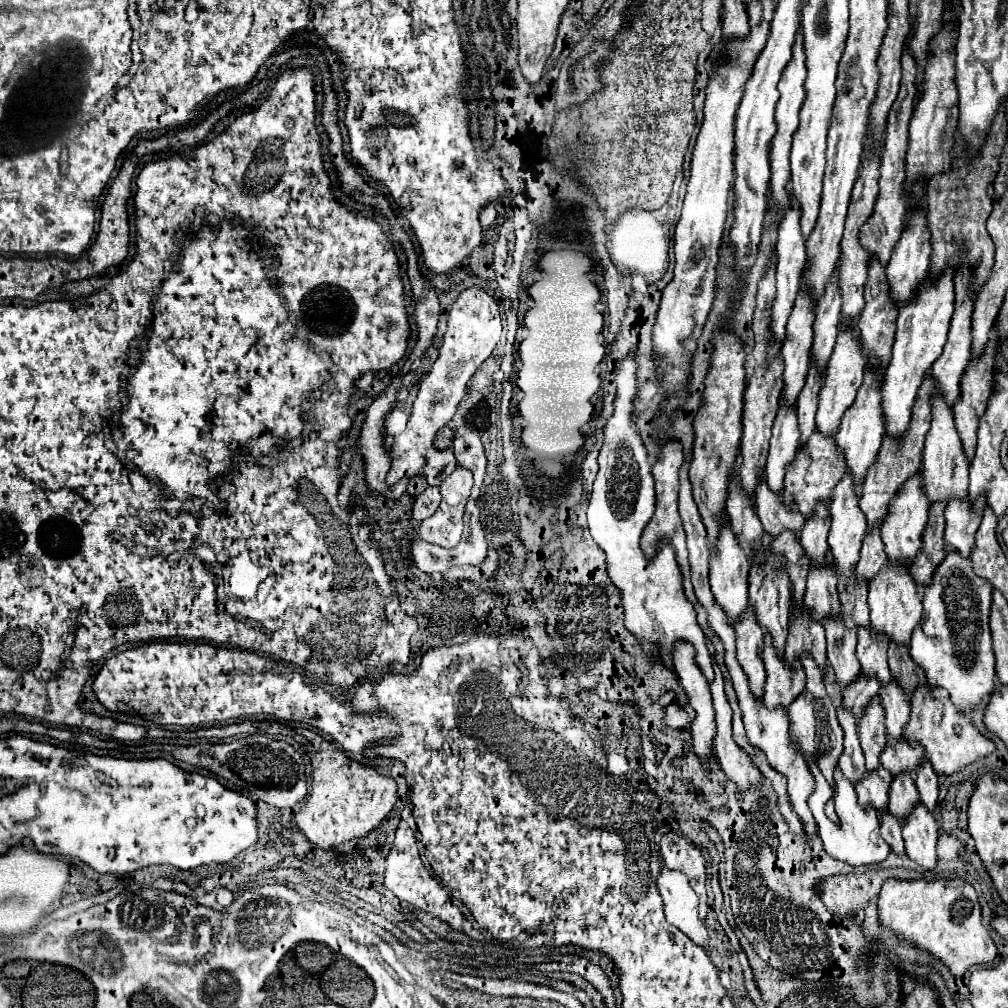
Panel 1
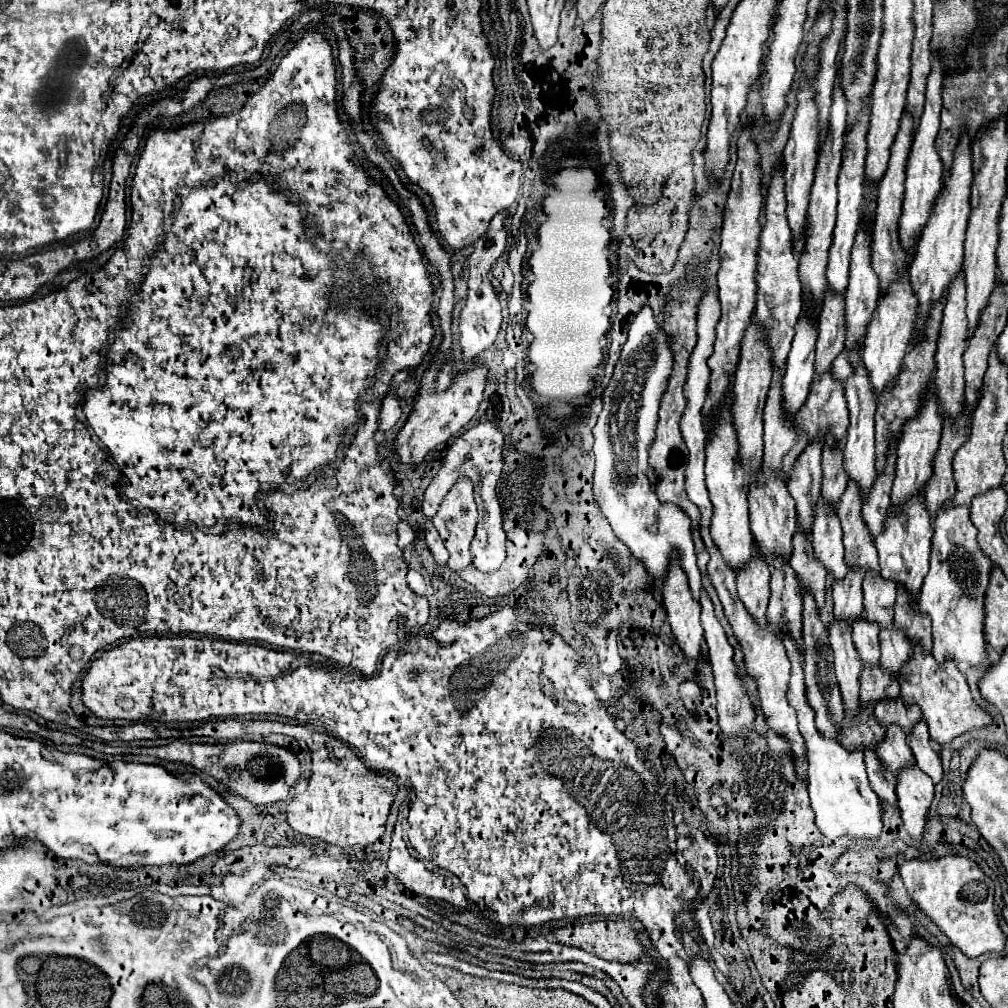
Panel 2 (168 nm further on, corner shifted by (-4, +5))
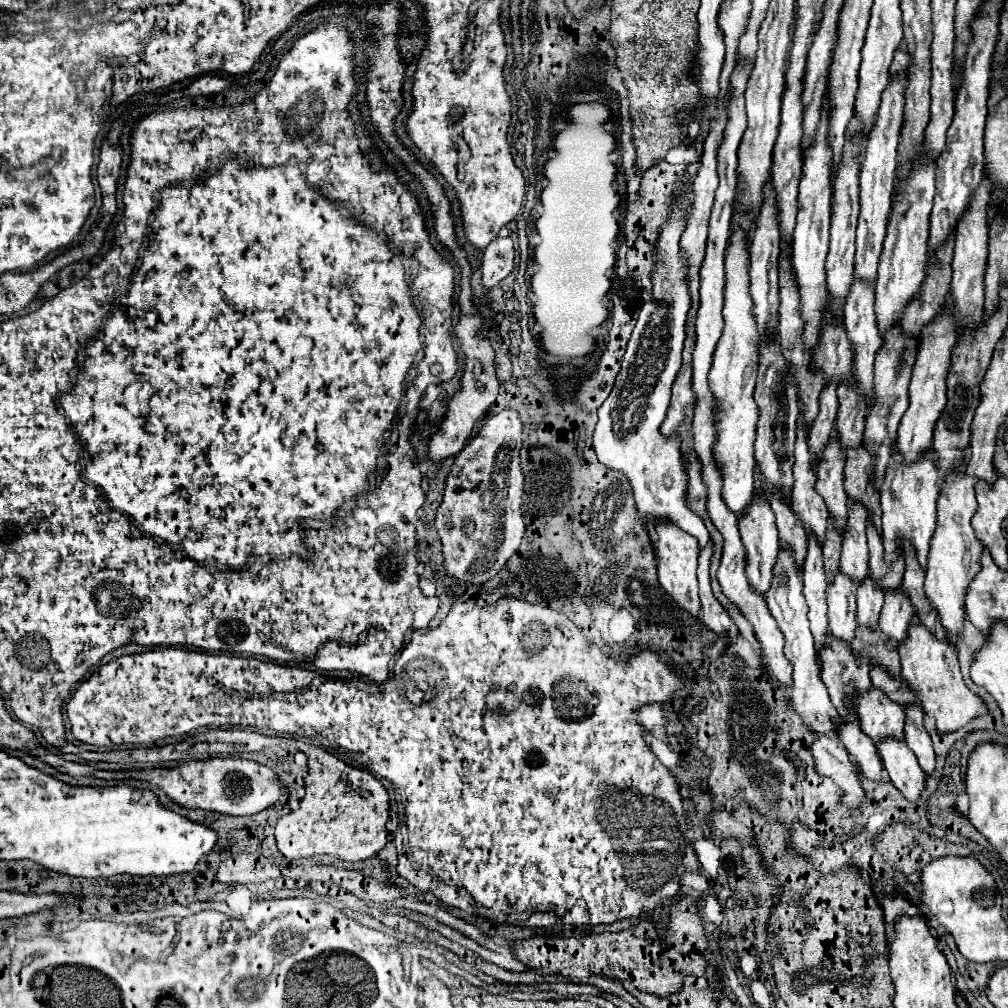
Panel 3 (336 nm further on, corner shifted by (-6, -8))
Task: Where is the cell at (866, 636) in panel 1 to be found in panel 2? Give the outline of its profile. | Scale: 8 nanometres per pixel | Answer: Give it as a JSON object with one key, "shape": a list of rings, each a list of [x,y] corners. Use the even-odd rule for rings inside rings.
{"shape":[[[864,579],[864,613],[870,623],[876,623],[880,629],[892,629],[892,613],[896,601],[896,583],[880,579]]]}

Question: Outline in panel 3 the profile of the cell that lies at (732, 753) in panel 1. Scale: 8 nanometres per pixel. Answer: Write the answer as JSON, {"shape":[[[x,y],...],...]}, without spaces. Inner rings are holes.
{"shape":[[[708,542],[706,548],[702,548],[698,556],[698,582],[700,582],[700,602],[702,602],[702,616],[700,620],[706,622],[708,628],[712,628],[718,634],[728,634],[728,644],[736,644],[736,634],[738,628],[732,622],[728,610],[714,598],[712,588],[710,588],[710,558],[712,558],[712,542]]]}

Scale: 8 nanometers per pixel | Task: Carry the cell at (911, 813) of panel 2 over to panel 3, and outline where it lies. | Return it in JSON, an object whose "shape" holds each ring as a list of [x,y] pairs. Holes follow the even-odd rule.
{"shape":[[[892,736],[880,740],[876,748],[894,786],[902,792],[904,798],[918,802],[920,792],[924,790],[924,770],[920,768],[914,752],[906,746],[904,740]]]}

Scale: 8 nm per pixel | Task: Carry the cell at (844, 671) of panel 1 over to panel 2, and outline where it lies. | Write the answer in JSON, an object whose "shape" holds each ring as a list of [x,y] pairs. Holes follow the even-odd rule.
{"shape":[[[848,571],[840,583],[834,583],[832,599],[836,619],[854,623],[862,617],[862,579],[864,575],[860,571]]]}

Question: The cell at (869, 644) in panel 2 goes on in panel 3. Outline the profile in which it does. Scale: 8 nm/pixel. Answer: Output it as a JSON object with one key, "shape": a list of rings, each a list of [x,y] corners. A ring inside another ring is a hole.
{"shape":[[[868,574],[858,586],[856,586],[856,596],[858,596],[858,622],[870,628],[878,628],[878,616],[884,604],[884,592],[880,586],[874,584],[872,576]]]}

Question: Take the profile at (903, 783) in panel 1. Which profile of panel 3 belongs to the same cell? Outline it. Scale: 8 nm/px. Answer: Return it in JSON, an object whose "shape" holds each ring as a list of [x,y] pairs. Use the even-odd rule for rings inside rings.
{"shape":[[[880,688],[856,690],[856,710],[862,716],[862,730],[874,742],[880,742],[884,736],[902,738],[904,712]]]}

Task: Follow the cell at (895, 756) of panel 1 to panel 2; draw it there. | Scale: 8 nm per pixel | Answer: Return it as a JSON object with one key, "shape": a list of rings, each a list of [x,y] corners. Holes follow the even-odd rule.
{"shape":[[[900,699],[878,703],[874,713],[876,713],[878,723],[884,729],[888,729],[890,725],[898,725],[900,729],[904,729],[906,735],[910,735],[912,729],[916,727],[916,723],[922,719],[920,707],[906,707]]]}

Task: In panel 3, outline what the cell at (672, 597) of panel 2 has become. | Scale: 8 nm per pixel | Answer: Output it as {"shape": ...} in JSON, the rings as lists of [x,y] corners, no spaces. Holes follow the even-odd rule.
{"shape":[[[658,520],[656,526],[656,564],[658,564],[658,582],[660,586],[694,618],[700,614],[700,600],[698,600],[698,580],[696,580],[696,558],[698,558],[698,540],[678,528],[670,520]]]}

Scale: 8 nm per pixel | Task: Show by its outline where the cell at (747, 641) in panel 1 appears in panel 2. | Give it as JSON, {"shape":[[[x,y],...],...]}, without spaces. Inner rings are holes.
{"shape":[[[752,555],[748,567],[740,571],[738,575],[738,595],[746,611],[762,627],[766,623],[766,607],[768,607],[768,597],[770,597],[768,583],[770,583],[768,563],[760,563],[760,559]]]}

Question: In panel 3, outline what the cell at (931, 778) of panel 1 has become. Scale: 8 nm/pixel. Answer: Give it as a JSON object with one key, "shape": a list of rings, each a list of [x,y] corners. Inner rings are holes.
{"shape":[[[906,704],[904,714],[906,714],[904,742],[916,754],[922,770],[934,772],[934,748],[930,742],[930,734],[924,730],[924,724],[922,724],[922,718],[924,718],[922,708],[916,704]]]}

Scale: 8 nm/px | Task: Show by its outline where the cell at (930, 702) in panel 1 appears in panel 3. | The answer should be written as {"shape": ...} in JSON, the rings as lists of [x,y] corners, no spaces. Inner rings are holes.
{"shape":[[[920,620],[908,626],[908,636],[898,646],[902,662],[902,678],[910,688],[918,688],[922,694],[922,708],[936,720],[938,732],[954,732],[964,728],[978,714],[986,712],[986,704],[978,694],[974,694],[958,668],[958,650],[948,638],[936,638]]]}

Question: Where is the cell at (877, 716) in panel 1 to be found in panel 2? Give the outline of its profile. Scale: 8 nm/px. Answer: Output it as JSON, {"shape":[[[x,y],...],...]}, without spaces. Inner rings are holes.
{"shape":[[[880,667],[876,671],[862,669],[860,673],[860,705],[864,709],[874,707],[878,701],[884,699],[898,699],[900,697],[900,687],[898,681],[890,675],[884,675]]]}

